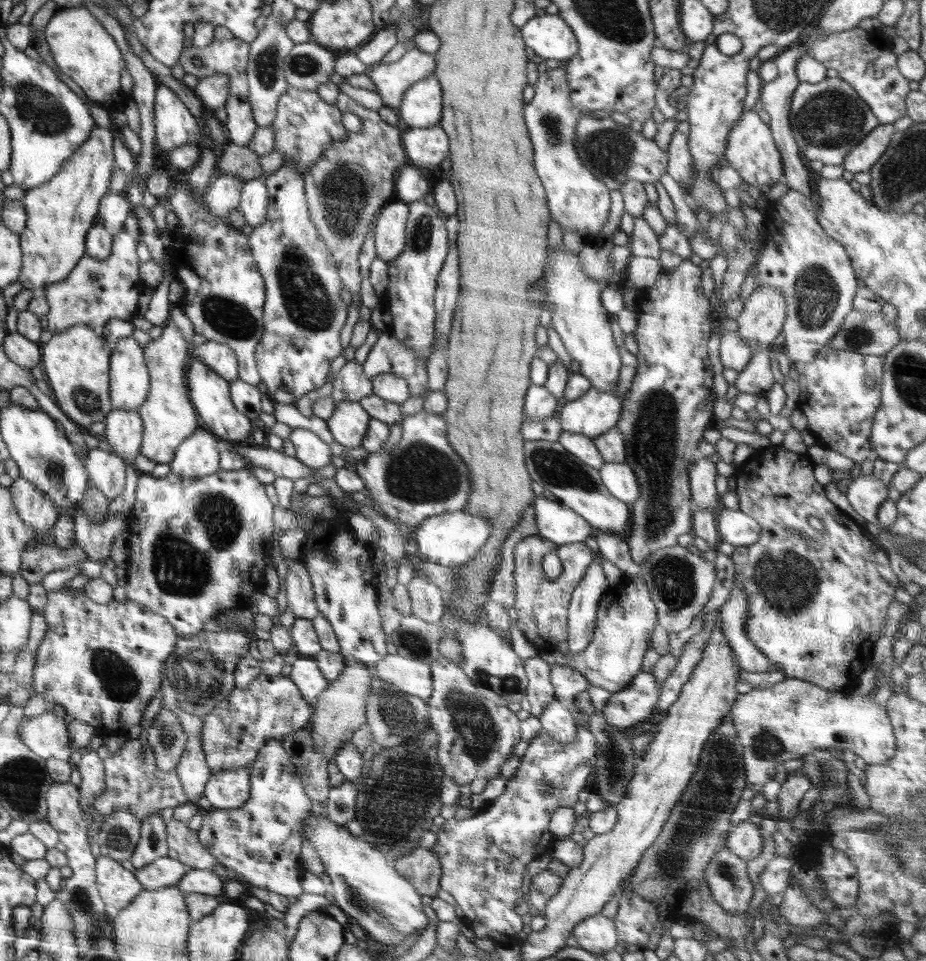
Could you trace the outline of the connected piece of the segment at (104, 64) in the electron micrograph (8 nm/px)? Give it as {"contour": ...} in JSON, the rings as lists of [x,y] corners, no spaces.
{"contour":[[[85,6],[58,9],[45,26],[45,38],[60,72],[70,77],[90,101],[107,109],[110,109],[110,104],[122,102],[124,94],[120,86],[120,74],[124,70],[124,55],[113,35],[105,29],[97,17],[90,14]]]}

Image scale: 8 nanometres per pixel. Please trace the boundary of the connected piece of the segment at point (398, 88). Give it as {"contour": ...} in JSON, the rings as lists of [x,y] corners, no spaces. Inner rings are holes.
{"contour":[[[410,49],[398,60],[380,65],[364,74],[375,84],[376,92],[384,101],[384,106],[398,108],[405,91],[414,83],[434,74],[435,57],[418,49]]]}

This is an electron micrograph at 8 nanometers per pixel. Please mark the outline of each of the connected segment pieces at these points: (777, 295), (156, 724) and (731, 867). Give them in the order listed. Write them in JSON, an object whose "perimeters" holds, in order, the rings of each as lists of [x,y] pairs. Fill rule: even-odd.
{"perimeters":[[[[775,286],[756,287],[744,303],[742,312],[735,318],[739,324],[738,332],[753,353],[771,351],[774,339],[783,330],[786,318],[786,301],[783,294]]],[[[162,708],[143,738],[151,746],[158,768],[175,770],[188,738],[178,717],[171,710]]],[[[727,845],[723,846],[705,868],[705,881],[713,899],[734,916],[745,915],[750,910],[754,894],[747,871],[747,861],[736,856]]]]}

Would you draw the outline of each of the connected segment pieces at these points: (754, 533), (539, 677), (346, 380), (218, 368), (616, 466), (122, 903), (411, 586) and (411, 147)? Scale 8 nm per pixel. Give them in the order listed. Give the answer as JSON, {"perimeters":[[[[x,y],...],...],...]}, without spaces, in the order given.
{"perimeters":[[[[722,508],[716,516],[718,536],[735,548],[754,544],[760,536],[760,525],[756,519],[740,509]]],[[[538,656],[524,660],[523,665],[528,679],[525,698],[530,702],[530,713],[539,717],[546,704],[556,698],[549,680],[551,664]]],[[[350,360],[338,371],[332,383],[332,390],[331,399],[336,403],[359,402],[361,398],[373,393],[373,386],[364,374],[362,364]]],[[[206,341],[191,348],[191,356],[205,362],[216,374],[225,381],[232,382],[238,379],[238,363],[236,354],[226,343]]],[[[606,462],[599,468],[601,481],[618,500],[631,504],[640,496],[637,478],[627,462]]],[[[102,854],[97,857],[97,885],[111,912],[126,908],[145,890],[131,871],[124,869],[119,861]]],[[[417,574],[406,586],[412,602],[412,613],[430,624],[438,624],[445,614],[445,595],[426,576]]],[[[440,125],[432,128],[410,127],[401,136],[402,148],[414,166],[435,166],[449,157],[450,143]]]]}

